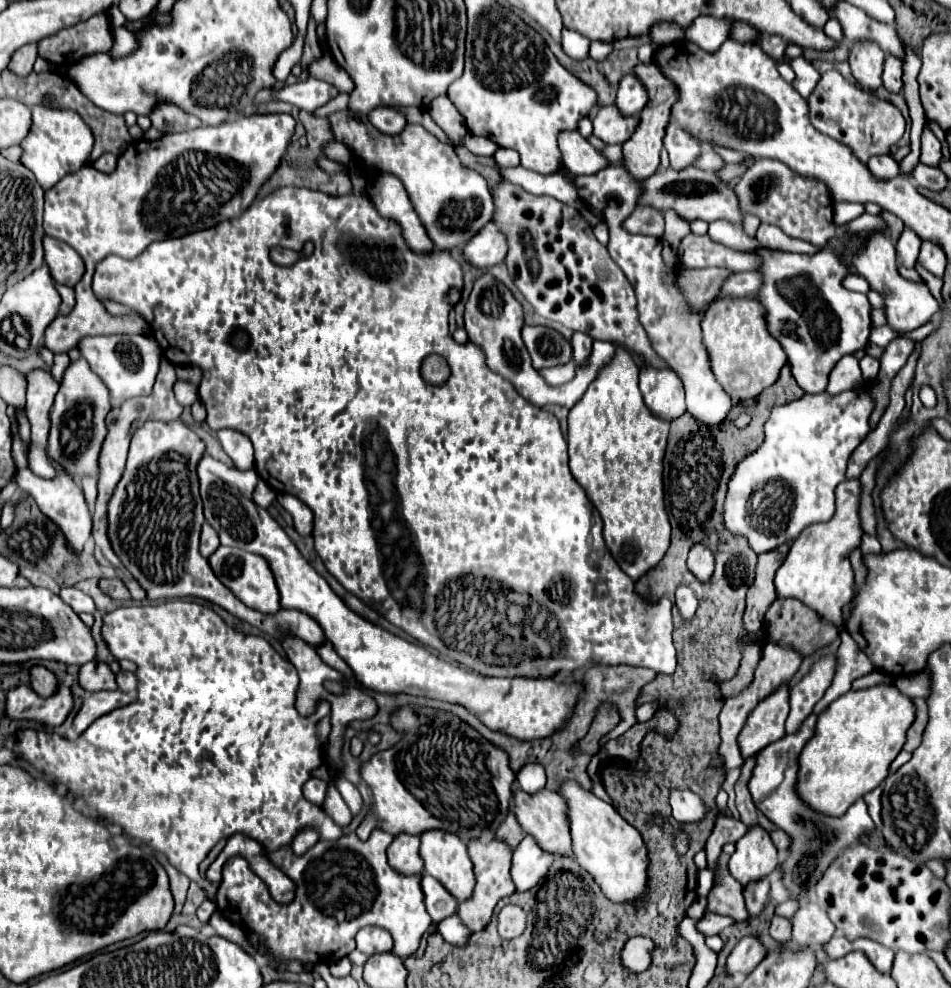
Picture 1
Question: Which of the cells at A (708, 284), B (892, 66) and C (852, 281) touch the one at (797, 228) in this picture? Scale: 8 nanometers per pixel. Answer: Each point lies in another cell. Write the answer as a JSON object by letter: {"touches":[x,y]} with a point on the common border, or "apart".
{"A":"apart","B":"apart","C":"apart"}

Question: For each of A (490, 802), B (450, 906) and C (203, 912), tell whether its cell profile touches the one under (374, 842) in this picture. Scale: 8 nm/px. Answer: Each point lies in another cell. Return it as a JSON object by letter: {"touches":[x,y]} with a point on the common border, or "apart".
{"A":{"touches":[386,832]},"B":{"touches":[423,898]},"C":{"touches":[215,904]}}

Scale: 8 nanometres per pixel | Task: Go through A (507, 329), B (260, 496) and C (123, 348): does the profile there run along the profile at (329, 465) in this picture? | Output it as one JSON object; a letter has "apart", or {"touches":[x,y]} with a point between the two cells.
{"A":{"touches":[502,375]},"B":{"touches":[269,486]},"C":{"touches":[158,344]}}

